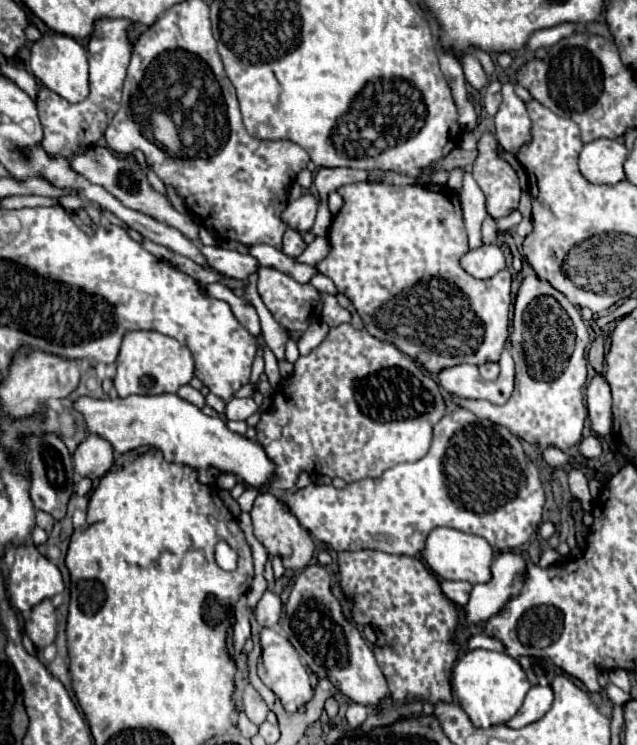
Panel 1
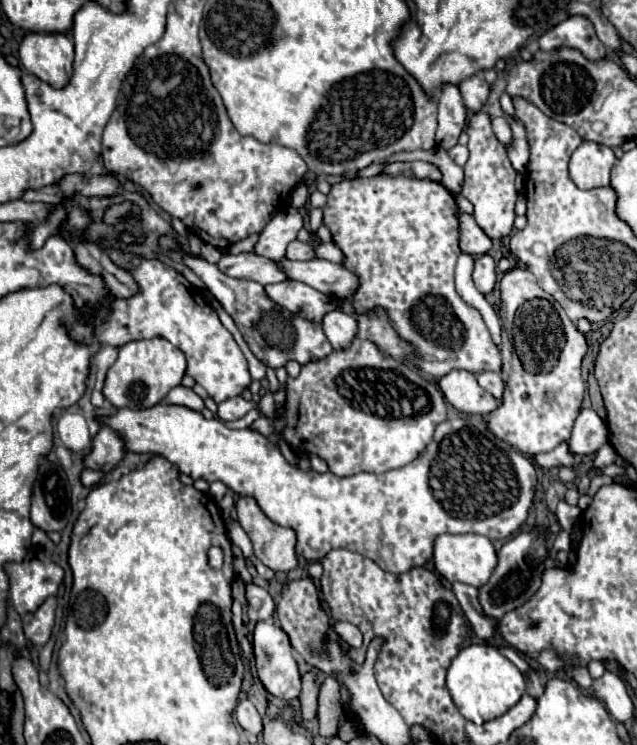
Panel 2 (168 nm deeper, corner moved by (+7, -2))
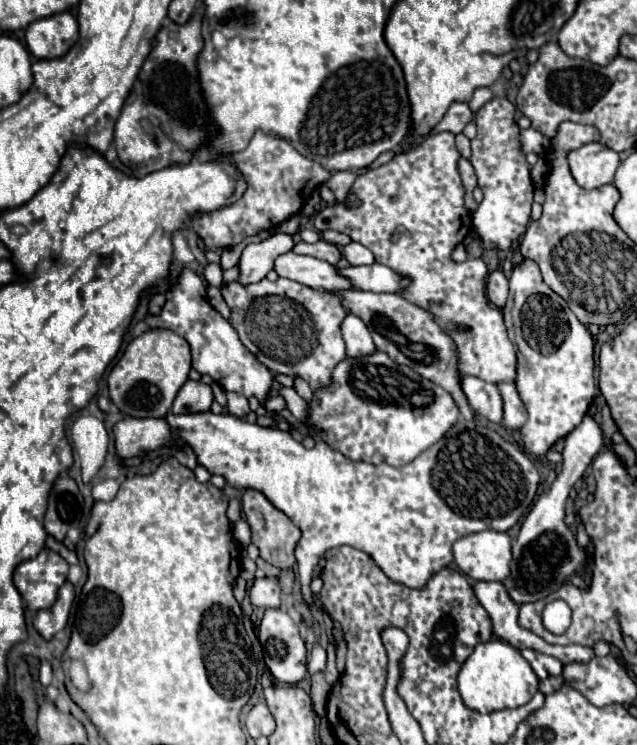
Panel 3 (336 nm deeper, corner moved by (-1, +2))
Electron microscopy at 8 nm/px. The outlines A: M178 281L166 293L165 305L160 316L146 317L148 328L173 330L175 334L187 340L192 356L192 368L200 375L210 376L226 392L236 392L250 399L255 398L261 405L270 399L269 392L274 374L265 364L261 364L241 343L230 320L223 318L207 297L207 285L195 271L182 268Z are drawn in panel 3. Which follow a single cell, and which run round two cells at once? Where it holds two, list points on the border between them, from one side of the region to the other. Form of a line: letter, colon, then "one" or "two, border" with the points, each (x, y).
A: one

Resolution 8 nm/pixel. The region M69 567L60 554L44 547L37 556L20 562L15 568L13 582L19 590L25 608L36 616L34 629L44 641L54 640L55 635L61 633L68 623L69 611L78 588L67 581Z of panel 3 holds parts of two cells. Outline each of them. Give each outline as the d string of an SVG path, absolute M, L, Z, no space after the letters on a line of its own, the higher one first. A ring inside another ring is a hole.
M45 547L37 556L20 562L15 568L13 582L25 608L34 615L43 609L51 608L58 591L67 581L69 567L60 554Z
M65 581L58 591L53 606L36 613L34 629L44 641L54 640L55 635L61 633L66 627L77 588L71 582Z

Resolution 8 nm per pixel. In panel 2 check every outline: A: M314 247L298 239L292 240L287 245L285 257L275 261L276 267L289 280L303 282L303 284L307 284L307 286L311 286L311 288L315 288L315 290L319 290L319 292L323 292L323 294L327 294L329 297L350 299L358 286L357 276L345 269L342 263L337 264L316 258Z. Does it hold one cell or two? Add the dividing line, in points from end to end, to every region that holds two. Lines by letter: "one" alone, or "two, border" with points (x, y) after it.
A: two, border (285, 257), (300, 260), (315, 257)

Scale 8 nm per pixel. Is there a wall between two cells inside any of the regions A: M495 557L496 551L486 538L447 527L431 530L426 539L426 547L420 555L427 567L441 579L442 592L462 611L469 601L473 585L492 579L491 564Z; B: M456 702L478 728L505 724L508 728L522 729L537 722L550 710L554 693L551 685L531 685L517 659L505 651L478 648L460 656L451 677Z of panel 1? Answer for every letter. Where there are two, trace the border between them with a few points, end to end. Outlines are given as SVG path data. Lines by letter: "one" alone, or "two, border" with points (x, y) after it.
A: two, border (441, 580), (465, 580), (473, 584)
B: two, border (531, 685), (523, 697), (521, 706), (504, 723)

